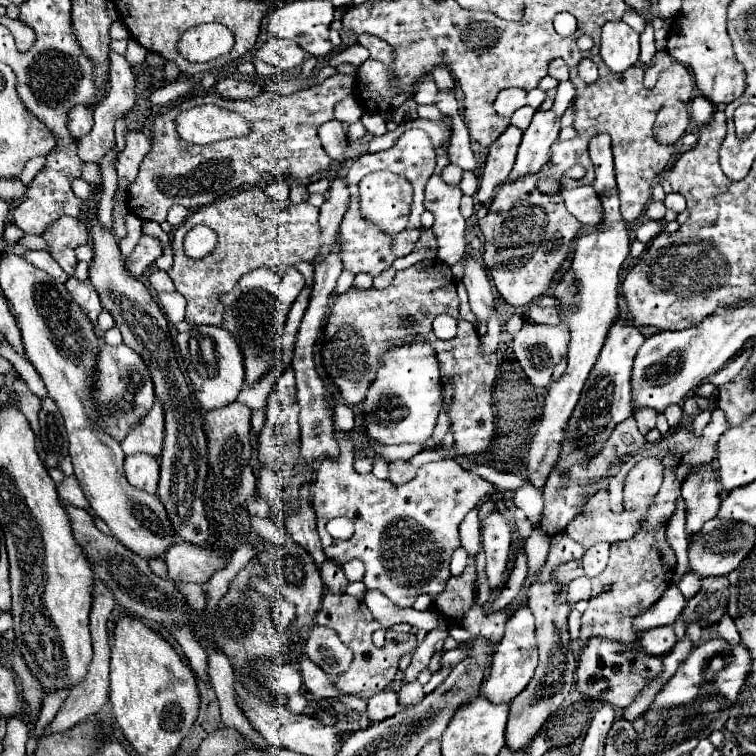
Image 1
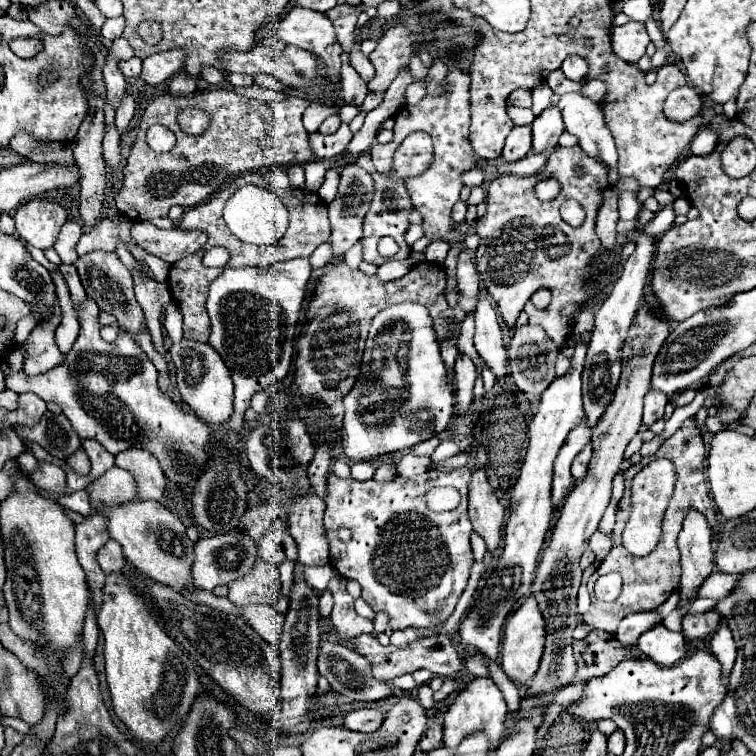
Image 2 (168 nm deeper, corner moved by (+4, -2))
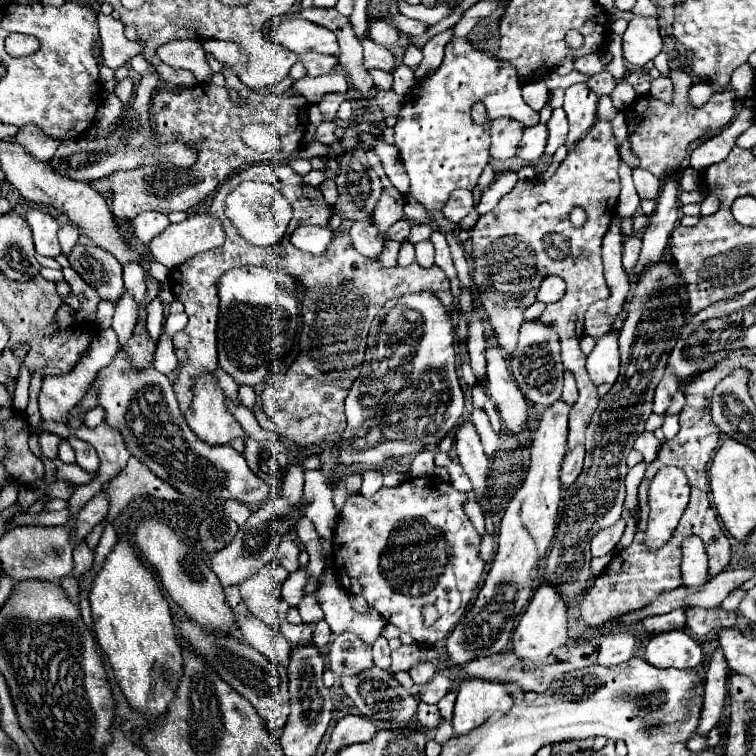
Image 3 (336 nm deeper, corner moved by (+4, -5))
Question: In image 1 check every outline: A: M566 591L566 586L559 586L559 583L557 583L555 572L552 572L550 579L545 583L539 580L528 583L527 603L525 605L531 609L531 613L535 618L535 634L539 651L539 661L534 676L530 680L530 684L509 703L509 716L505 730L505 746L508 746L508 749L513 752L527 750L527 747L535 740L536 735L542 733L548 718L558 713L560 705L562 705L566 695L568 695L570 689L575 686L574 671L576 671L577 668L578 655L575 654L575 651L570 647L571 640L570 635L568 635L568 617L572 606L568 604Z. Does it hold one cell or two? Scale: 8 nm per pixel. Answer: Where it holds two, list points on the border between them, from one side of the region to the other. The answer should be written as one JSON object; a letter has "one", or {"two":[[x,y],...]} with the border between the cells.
{"A":"one"}

